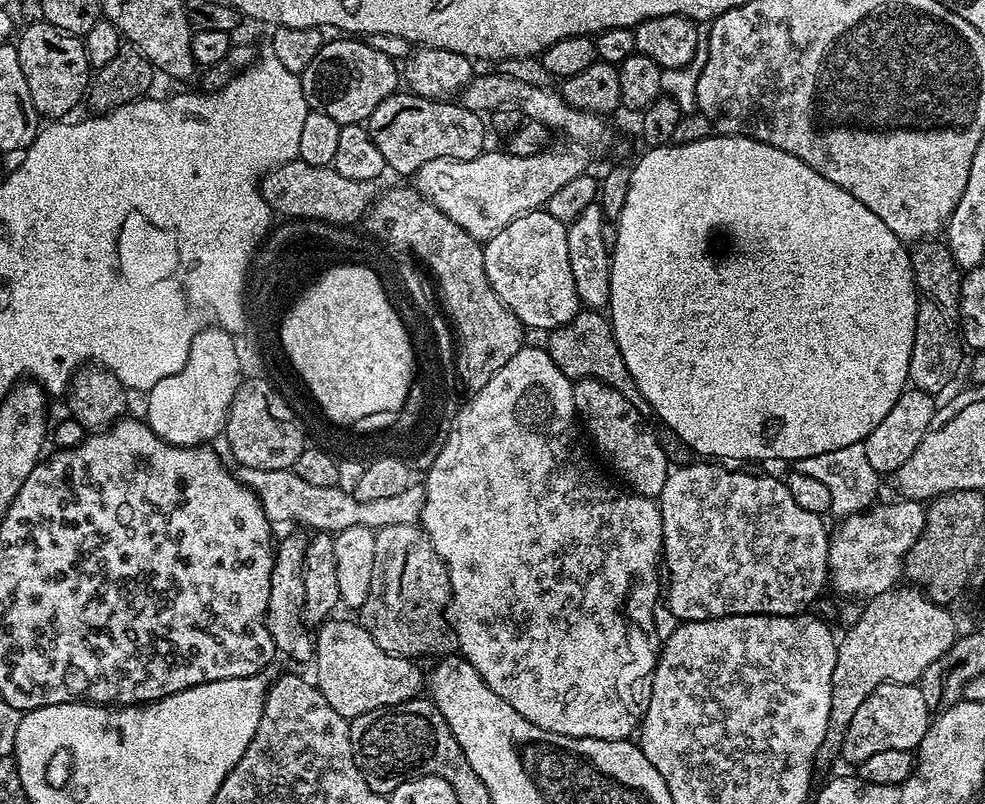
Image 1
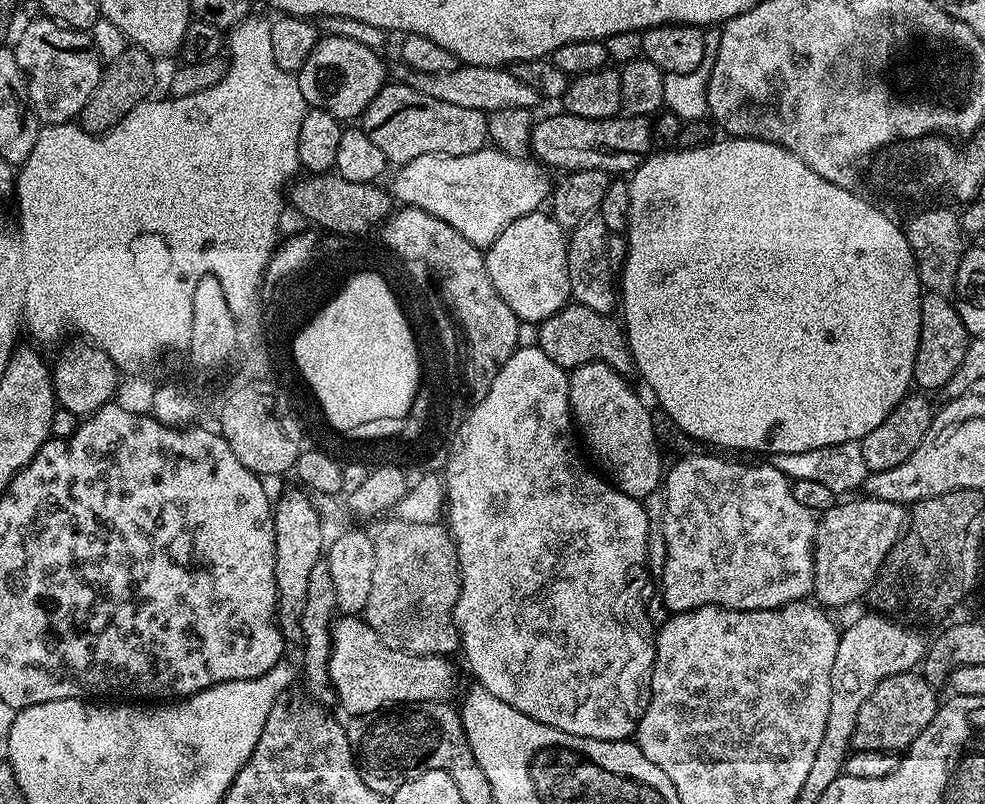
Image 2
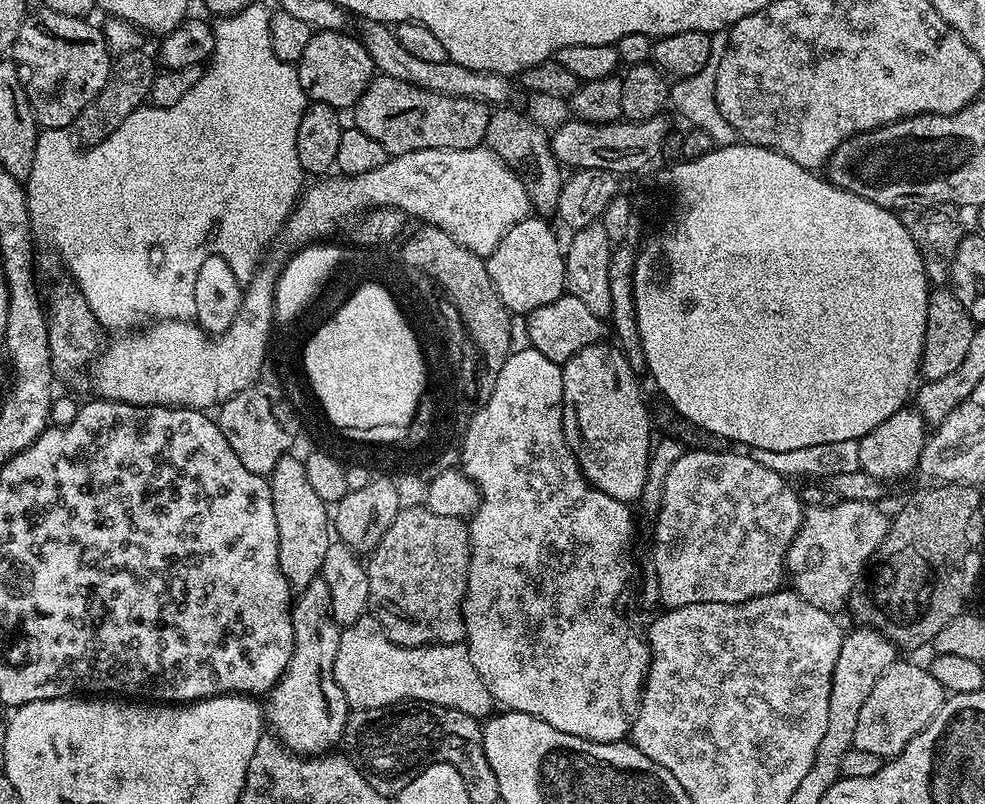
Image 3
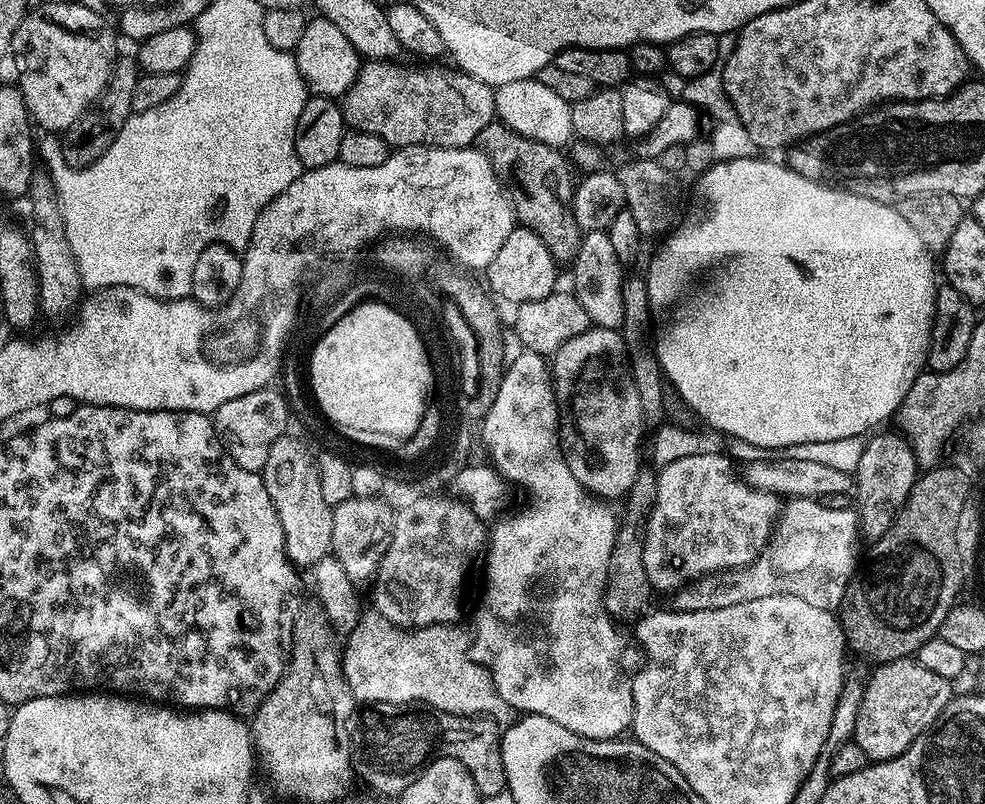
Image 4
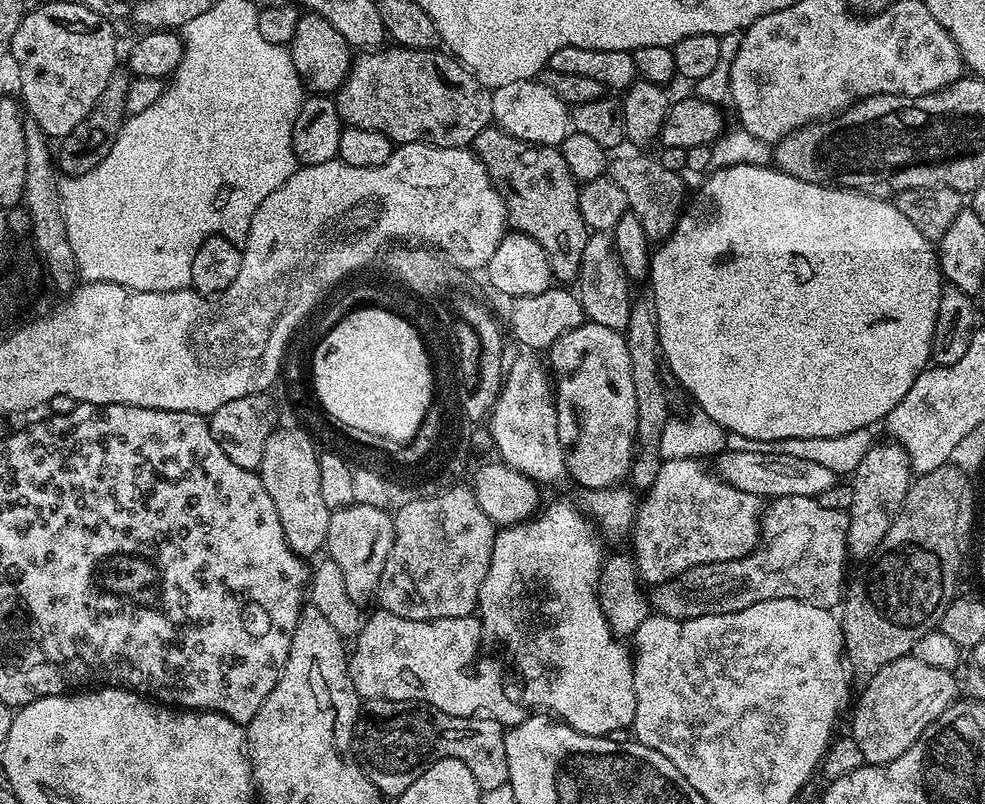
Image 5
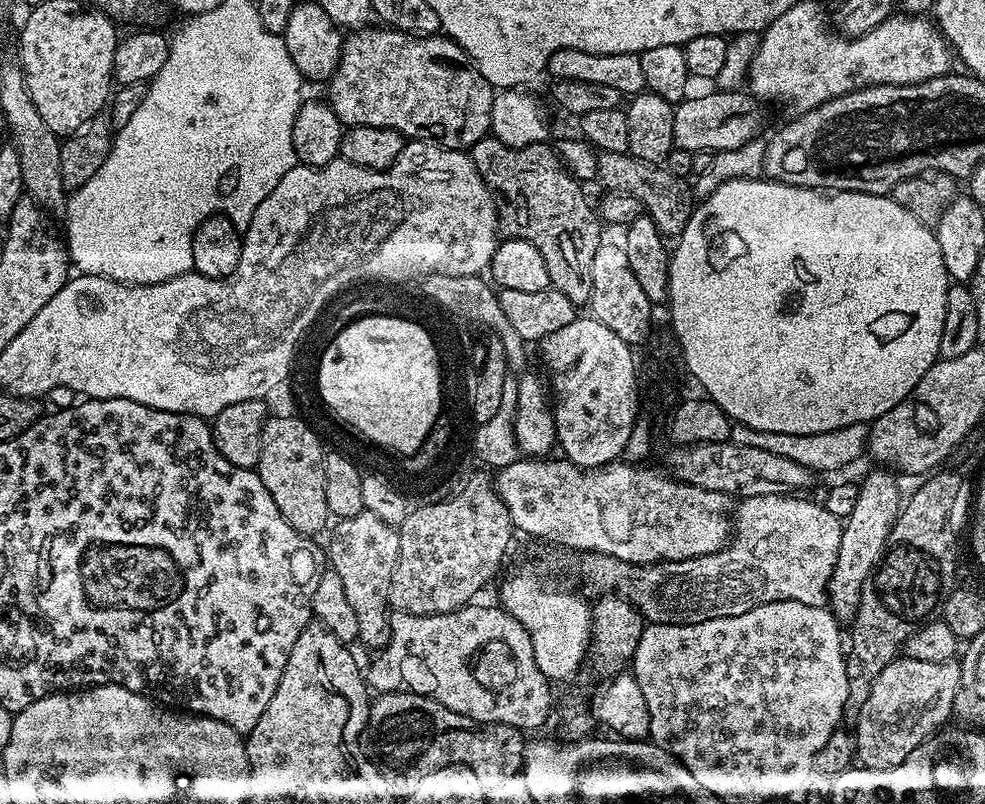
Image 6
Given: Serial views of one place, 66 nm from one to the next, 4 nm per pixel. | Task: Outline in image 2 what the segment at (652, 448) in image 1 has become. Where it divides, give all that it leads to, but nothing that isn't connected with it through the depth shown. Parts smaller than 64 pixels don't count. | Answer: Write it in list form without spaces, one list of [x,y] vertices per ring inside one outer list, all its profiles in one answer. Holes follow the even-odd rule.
[[[601,360],[589,362],[571,369],[568,397],[579,439],[582,444],[584,439],[583,447],[588,447],[596,455],[599,471],[615,484],[619,492],[642,502],[661,487],[660,448],[656,445],[652,416],[628,383],[625,376],[618,374],[609,364],[603,364]]]

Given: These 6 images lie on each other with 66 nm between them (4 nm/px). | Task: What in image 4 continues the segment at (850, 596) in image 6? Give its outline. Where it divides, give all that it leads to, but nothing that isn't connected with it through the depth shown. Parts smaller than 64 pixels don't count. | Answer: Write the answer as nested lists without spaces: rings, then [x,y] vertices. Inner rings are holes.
[[[880,430],[869,435],[864,441],[862,458],[854,473],[856,478],[855,499],[858,503],[858,515],[862,532],[869,541],[875,542],[886,534],[892,519],[900,513],[918,475],[916,455],[908,442],[908,437],[896,432]]]

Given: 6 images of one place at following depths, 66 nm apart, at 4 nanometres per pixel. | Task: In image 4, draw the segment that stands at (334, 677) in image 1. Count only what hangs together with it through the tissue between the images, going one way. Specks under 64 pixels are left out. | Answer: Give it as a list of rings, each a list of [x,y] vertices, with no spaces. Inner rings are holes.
[[[375,610],[361,611],[358,626],[347,633],[342,644],[342,667],[344,680],[348,689],[352,691],[353,701],[361,705],[370,704],[418,704],[430,708],[437,708],[455,716],[475,716],[487,718],[497,725],[507,726],[514,719],[514,709],[498,694],[498,690],[487,679],[468,680],[464,673],[466,664],[466,636],[464,640],[463,627],[451,624],[439,624],[409,630],[394,626],[394,622],[386,622],[382,614]]]

